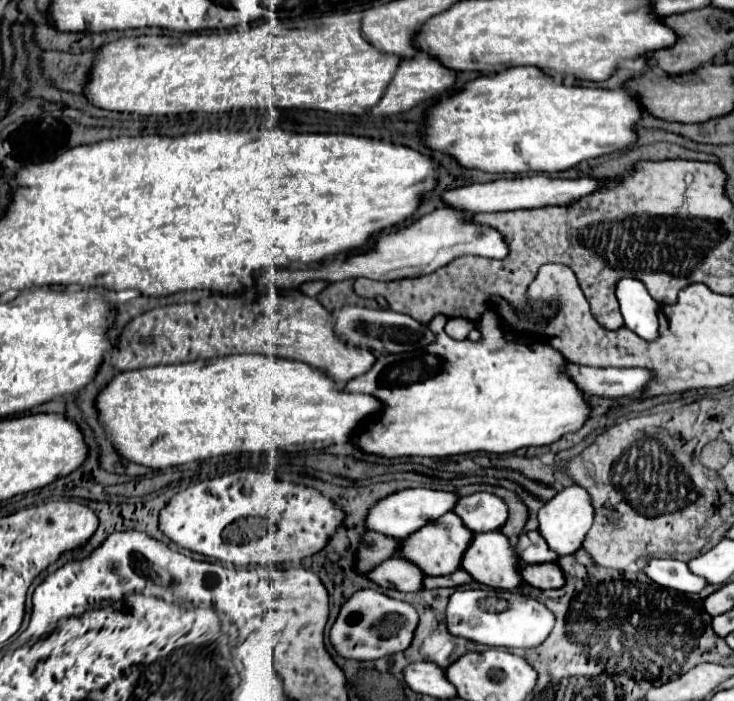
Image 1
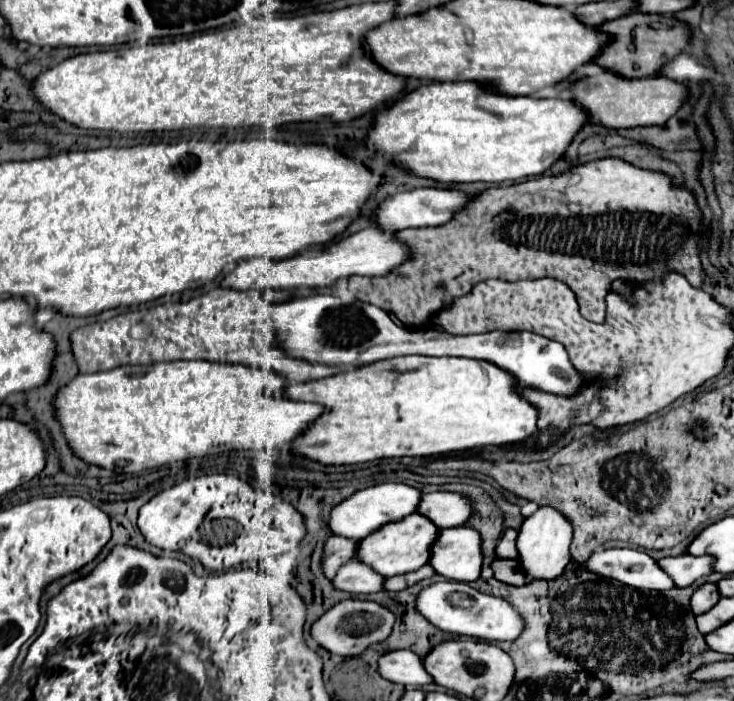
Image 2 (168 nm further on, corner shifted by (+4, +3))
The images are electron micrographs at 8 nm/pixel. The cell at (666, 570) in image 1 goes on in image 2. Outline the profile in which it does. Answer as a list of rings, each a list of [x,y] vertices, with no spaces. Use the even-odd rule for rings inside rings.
[[[612,548],[600,550],[590,556],[586,568],[598,576],[618,580],[622,584],[644,590],[670,590],[676,588],[674,580],[658,568],[658,562],[642,550]]]

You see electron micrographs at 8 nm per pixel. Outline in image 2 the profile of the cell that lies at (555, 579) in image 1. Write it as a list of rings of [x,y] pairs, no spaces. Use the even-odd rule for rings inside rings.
[[[498,558],[498,560],[494,560],[492,570],[500,582],[506,582],[512,586],[524,586],[528,582],[528,576],[522,572],[522,568],[518,568],[518,560]]]

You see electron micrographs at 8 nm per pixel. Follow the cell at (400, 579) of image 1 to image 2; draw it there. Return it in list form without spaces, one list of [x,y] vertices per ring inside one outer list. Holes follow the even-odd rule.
[[[350,560],[344,564],[338,574],[334,576],[334,586],[344,592],[352,594],[372,594],[372,592],[382,592],[386,584],[386,576],[380,572],[374,572],[368,564],[362,564],[360,560]]]

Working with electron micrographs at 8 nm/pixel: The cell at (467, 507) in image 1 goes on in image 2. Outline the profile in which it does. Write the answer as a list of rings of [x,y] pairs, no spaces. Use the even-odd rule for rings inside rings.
[[[434,492],[422,496],[418,512],[428,516],[438,528],[454,528],[470,522],[470,516],[474,516],[474,504],[456,492]]]

